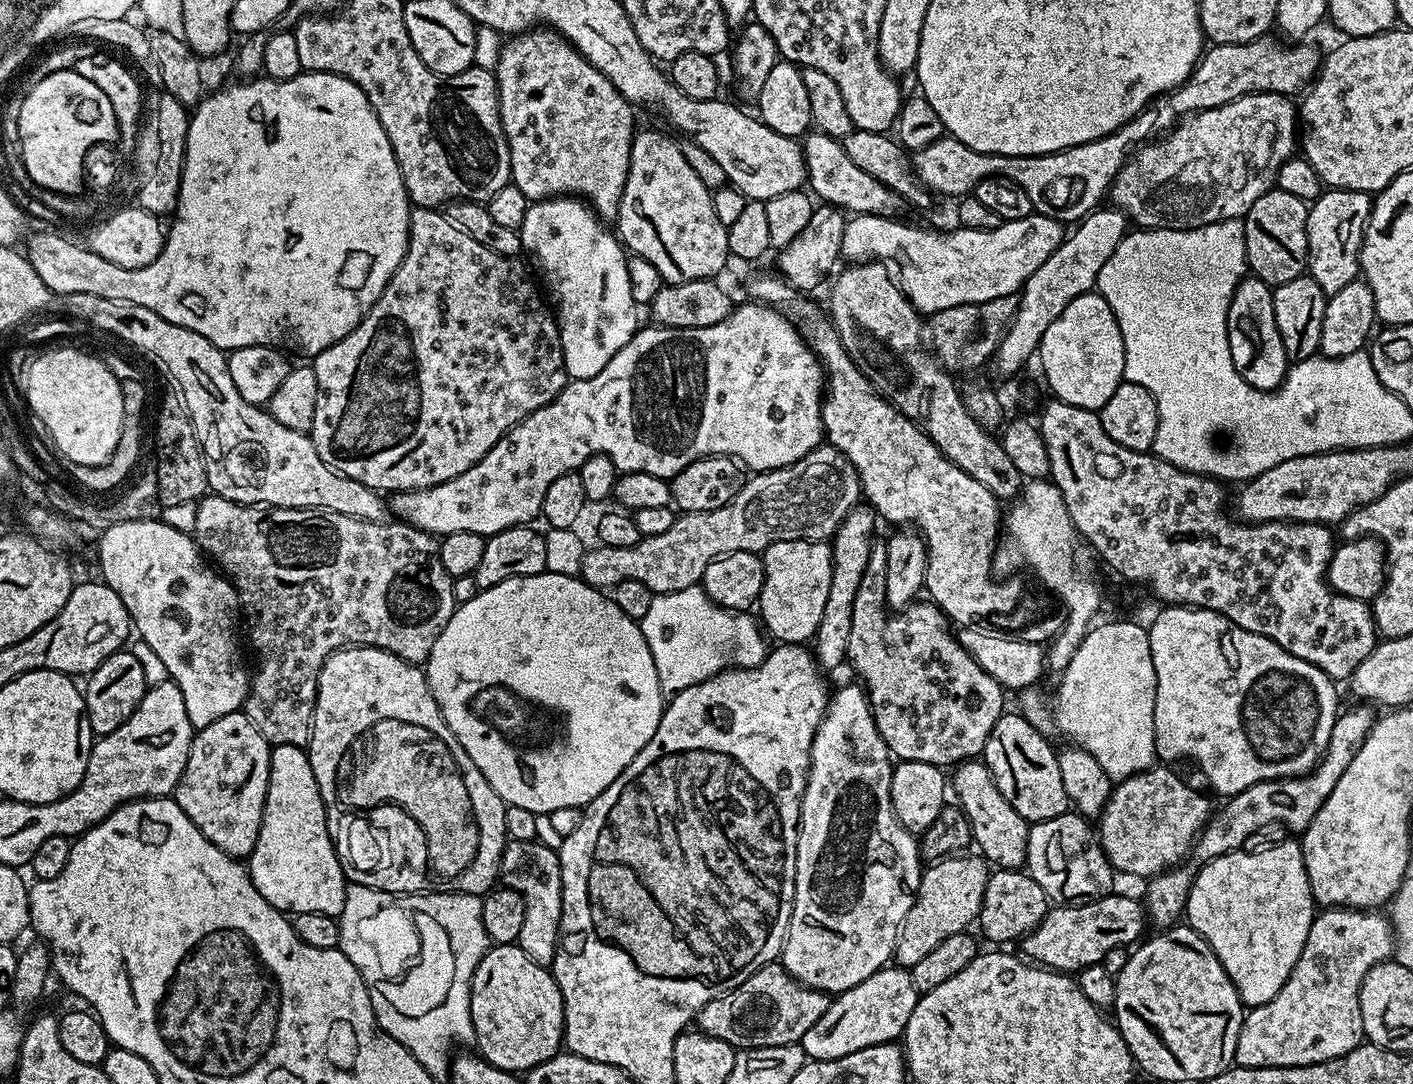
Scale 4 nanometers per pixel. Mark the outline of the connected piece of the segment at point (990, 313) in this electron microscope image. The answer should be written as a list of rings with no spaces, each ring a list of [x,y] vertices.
[[[1019,297],[991,299],[990,302],[970,303],[954,306],[929,315],[926,320],[926,340],[937,360],[953,374],[966,370],[980,370],[984,363],[991,361],[996,347],[1004,337],[1013,314],[1017,310]]]

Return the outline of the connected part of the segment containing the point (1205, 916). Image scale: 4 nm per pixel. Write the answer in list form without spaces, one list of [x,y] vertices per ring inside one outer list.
[[[1296,838],[1288,839],[1292,840],[1280,840],[1277,844],[1270,845],[1269,848],[1258,849],[1257,852],[1248,852],[1249,850],[1227,852],[1218,858],[1214,858],[1208,864],[1200,864],[1192,882],[1188,901],[1184,907],[1187,927],[1195,930],[1202,938],[1206,938],[1207,948],[1214,950],[1218,962],[1222,962],[1222,970],[1226,970],[1226,974],[1234,982],[1234,986],[1238,990],[1240,1000],[1249,1009],[1254,1009],[1266,1002],[1270,1002],[1270,998],[1274,998],[1274,994],[1278,994],[1278,990],[1282,990],[1282,986],[1286,986],[1286,982],[1294,970],[1294,962],[1298,962],[1298,954],[1302,954],[1302,946],[1306,946],[1306,934],[1310,934],[1312,919],[1318,914],[1318,905],[1312,899],[1310,878],[1306,874],[1306,862],[1304,861],[1304,850],[1301,841]]]

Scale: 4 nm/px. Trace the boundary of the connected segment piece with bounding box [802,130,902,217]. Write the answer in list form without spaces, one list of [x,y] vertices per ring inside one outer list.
[[[812,130],[803,137],[802,147],[804,161],[808,166],[806,184],[817,201],[858,216],[874,214],[895,217],[899,213],[896,212],[902,207],[899,194],[890,190],[882,182],[878,182],[878,178],[870,178],[866,170],[858,170],[858,166],[854,166],[854,162],[846,158],[844,145],[837,137],[827,136],[819,130]]]

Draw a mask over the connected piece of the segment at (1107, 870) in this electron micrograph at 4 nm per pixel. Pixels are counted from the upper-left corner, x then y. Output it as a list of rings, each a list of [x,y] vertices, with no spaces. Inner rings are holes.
[[[1075,810],[1063,812],[1058,818],[1032,824],[1028,830],[1028,875],[1042,886],[1049,901],[1056,906],[1089,904],[1103,896],[1113,895],[1114,869],[1108,863],[1097,833],[1087,819]]]

